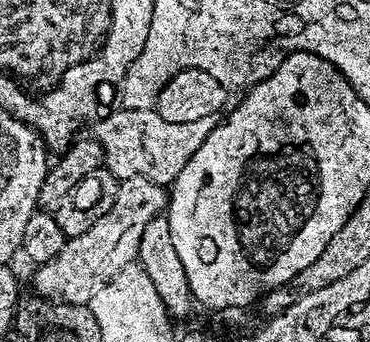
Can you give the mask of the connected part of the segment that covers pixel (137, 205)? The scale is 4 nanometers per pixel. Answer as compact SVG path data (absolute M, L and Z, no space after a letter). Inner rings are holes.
M147 177L122 179L117 197L107 213L85 230L84 234L67 238L61 251L51 261L35 270L34 291L40 297L59 299L74 306L88 305L96 291L101 289L109 278L136 261L145 224L160 217L166 211L168 201L166 187Z

